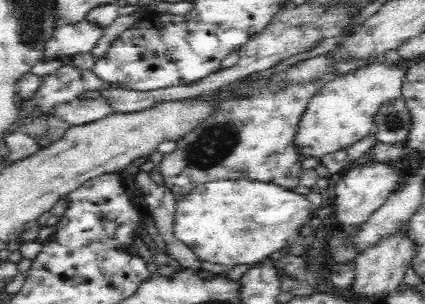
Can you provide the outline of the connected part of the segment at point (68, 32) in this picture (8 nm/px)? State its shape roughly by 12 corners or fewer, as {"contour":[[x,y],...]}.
{"contour":[[84,18],[56,27],[41,61],[96,47],[106,28]]}

